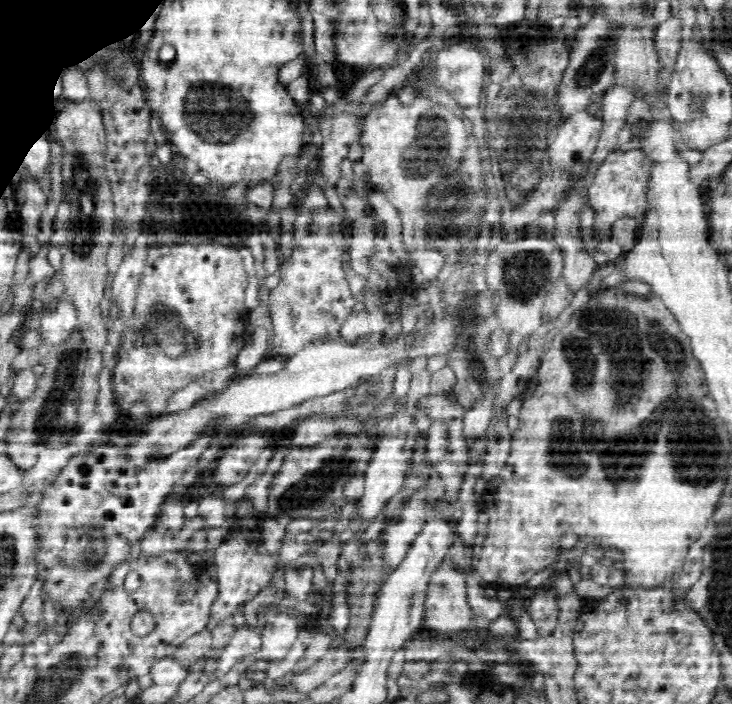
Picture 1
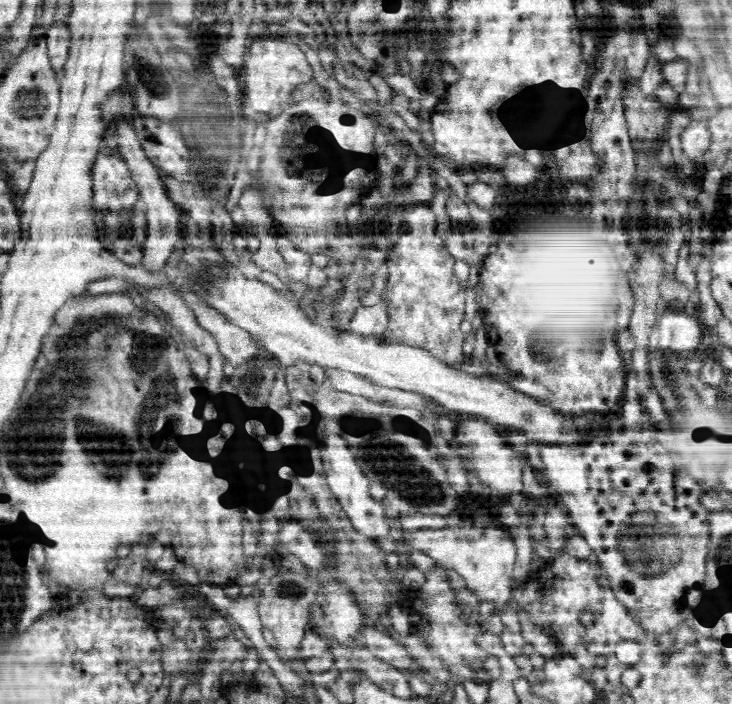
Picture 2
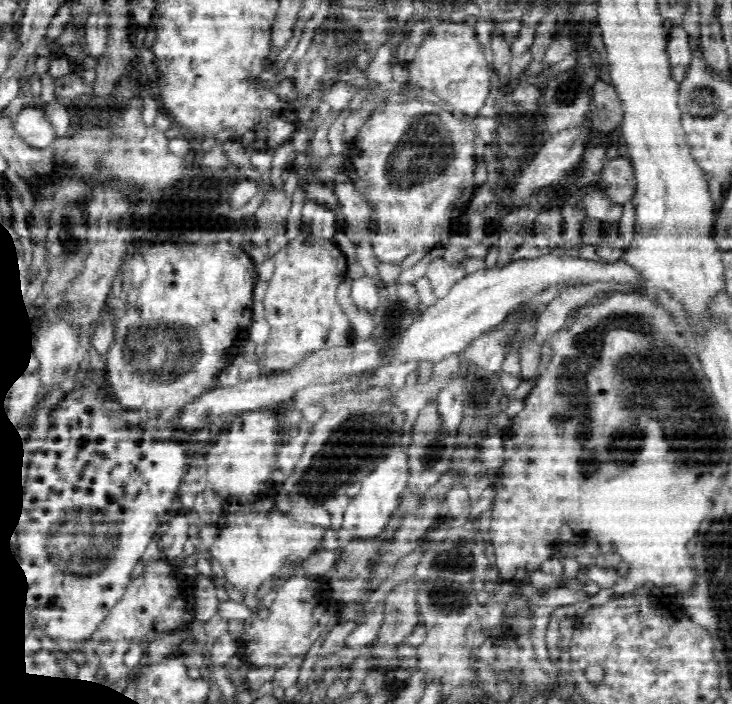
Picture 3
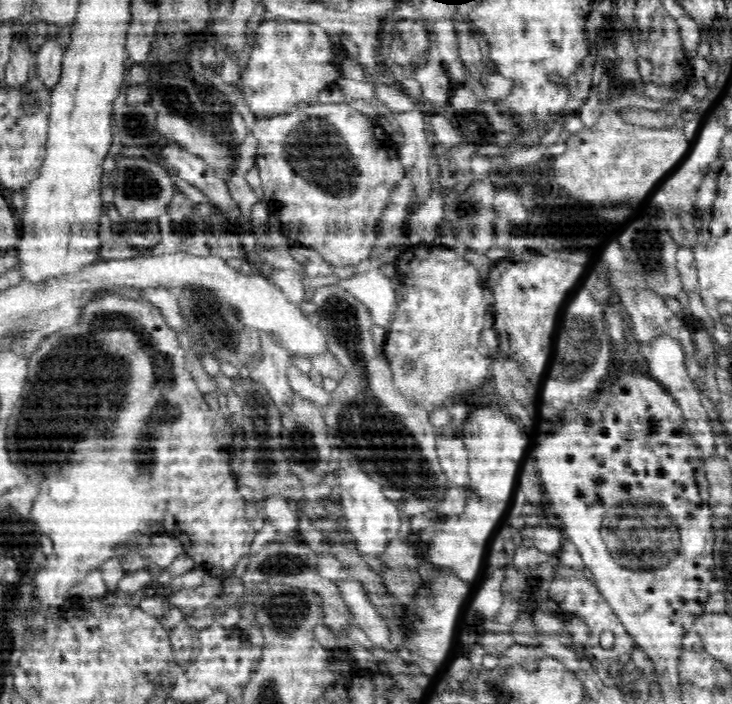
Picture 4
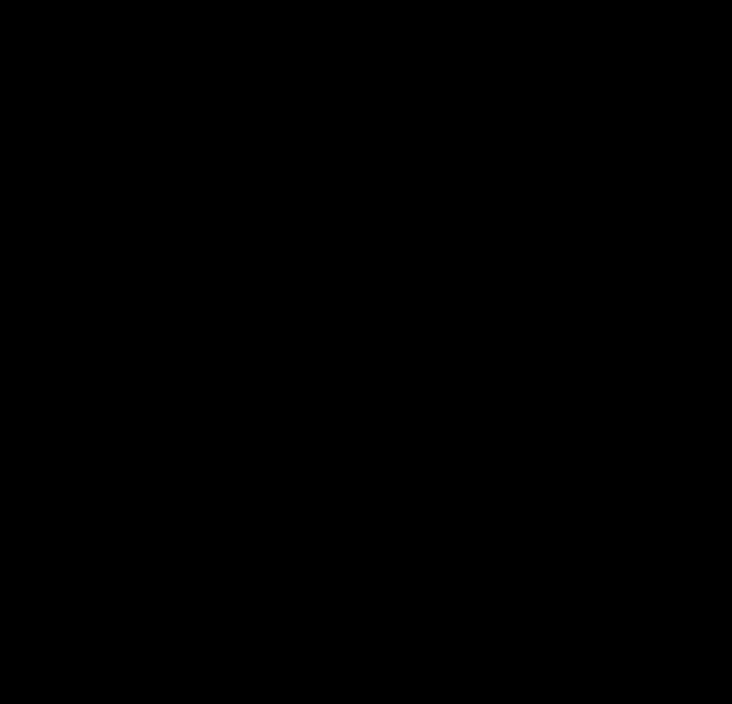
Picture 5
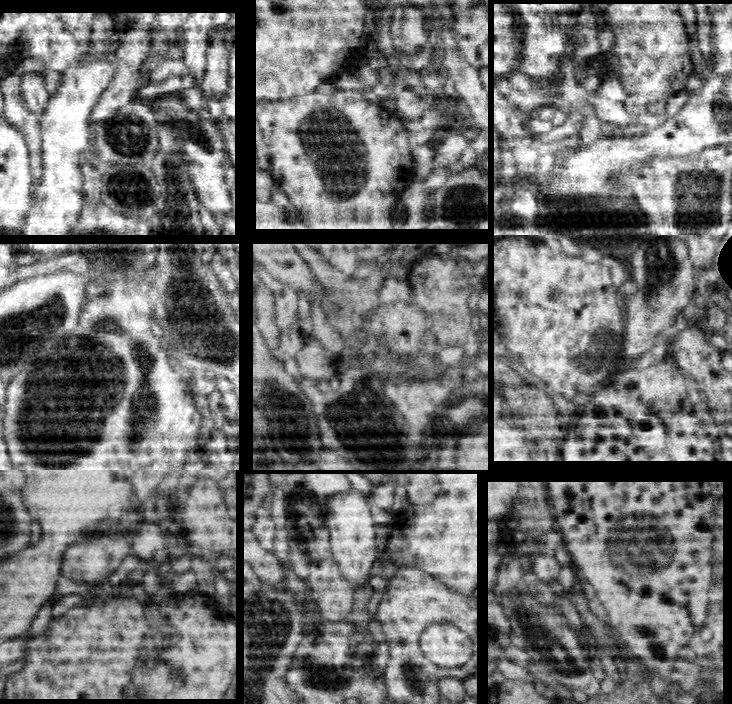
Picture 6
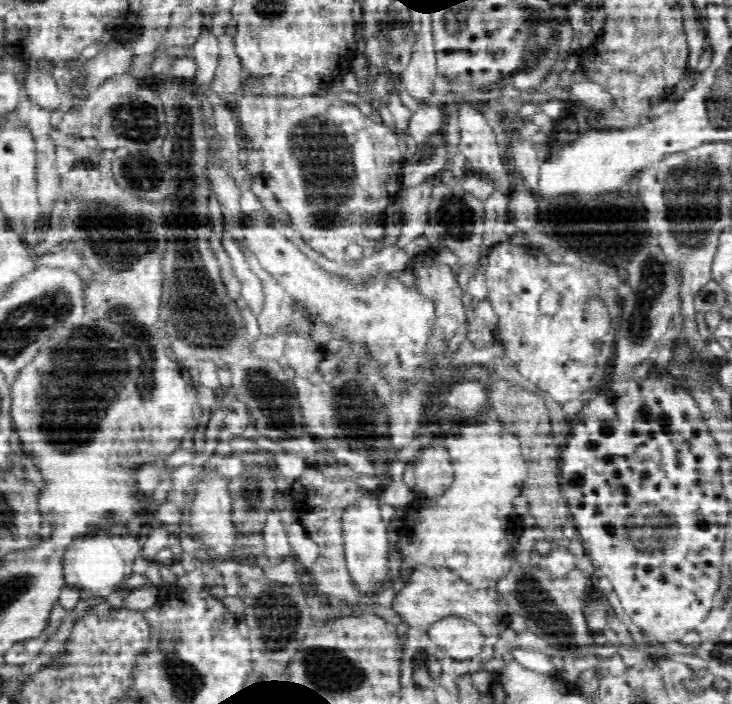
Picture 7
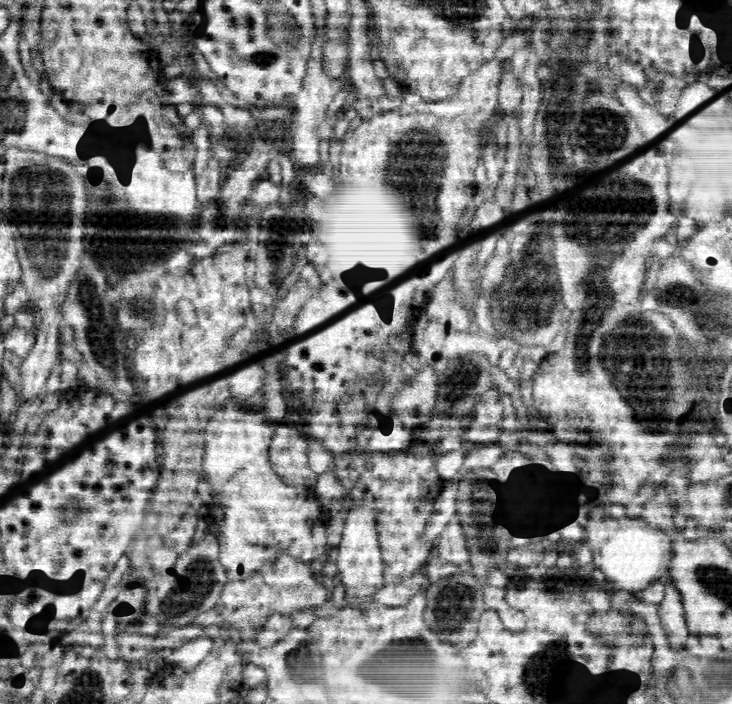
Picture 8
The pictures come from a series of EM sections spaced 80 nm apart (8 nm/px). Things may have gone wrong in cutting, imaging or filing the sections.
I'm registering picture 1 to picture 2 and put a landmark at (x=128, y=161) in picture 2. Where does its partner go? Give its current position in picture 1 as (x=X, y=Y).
(x=603, y=161)

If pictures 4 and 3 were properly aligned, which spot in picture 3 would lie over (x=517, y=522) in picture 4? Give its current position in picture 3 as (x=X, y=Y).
(x=199, y=529)

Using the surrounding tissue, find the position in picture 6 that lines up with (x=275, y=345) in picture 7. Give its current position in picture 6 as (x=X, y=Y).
(x=283, y=354)

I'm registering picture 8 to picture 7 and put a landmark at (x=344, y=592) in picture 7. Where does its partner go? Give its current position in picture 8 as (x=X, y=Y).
(x=383, y=586)

